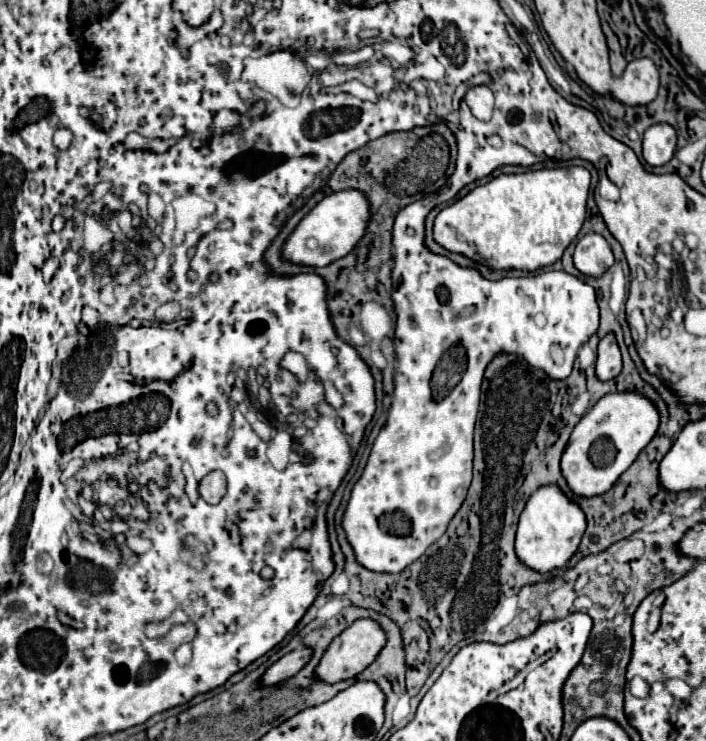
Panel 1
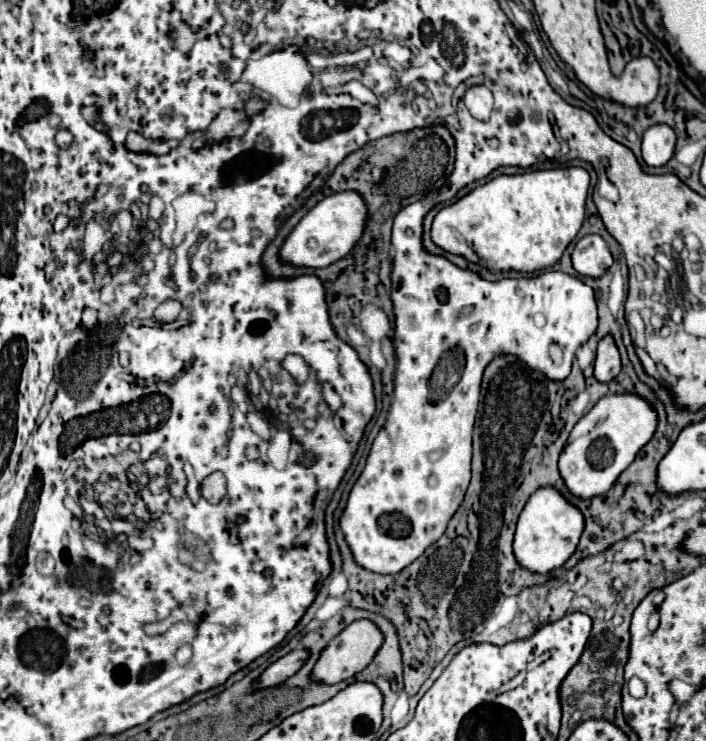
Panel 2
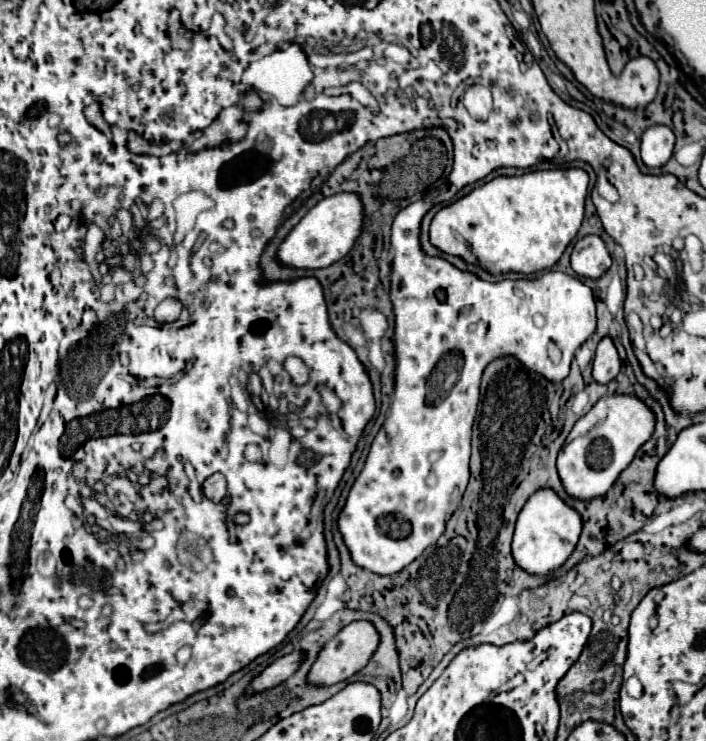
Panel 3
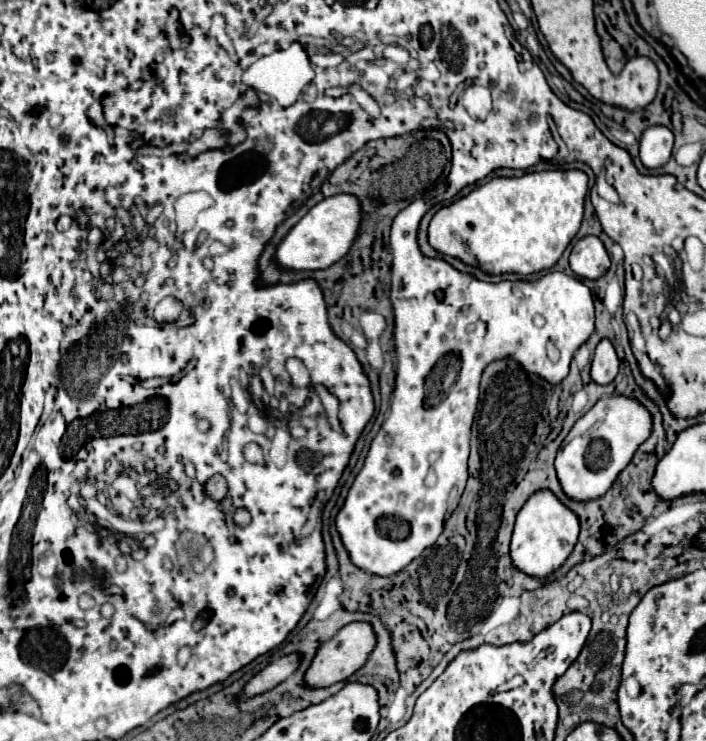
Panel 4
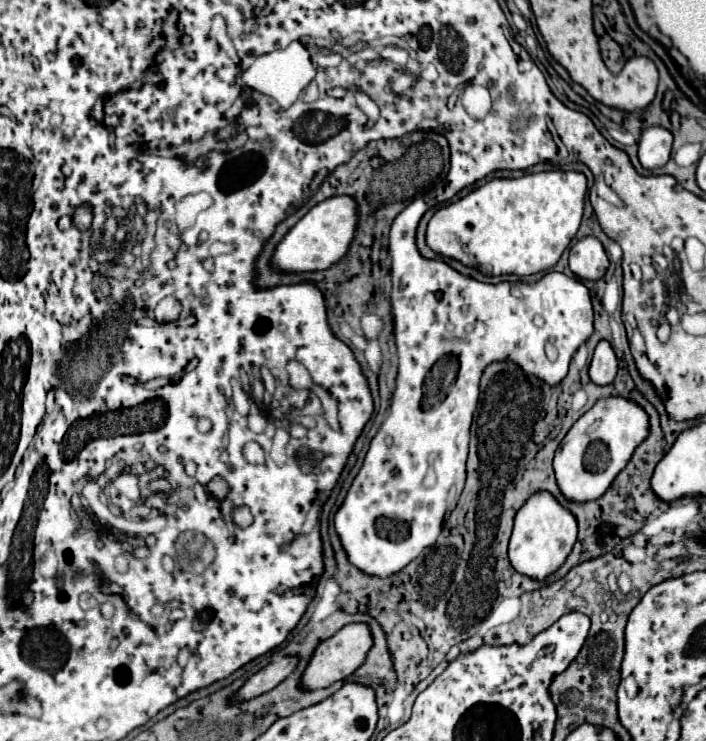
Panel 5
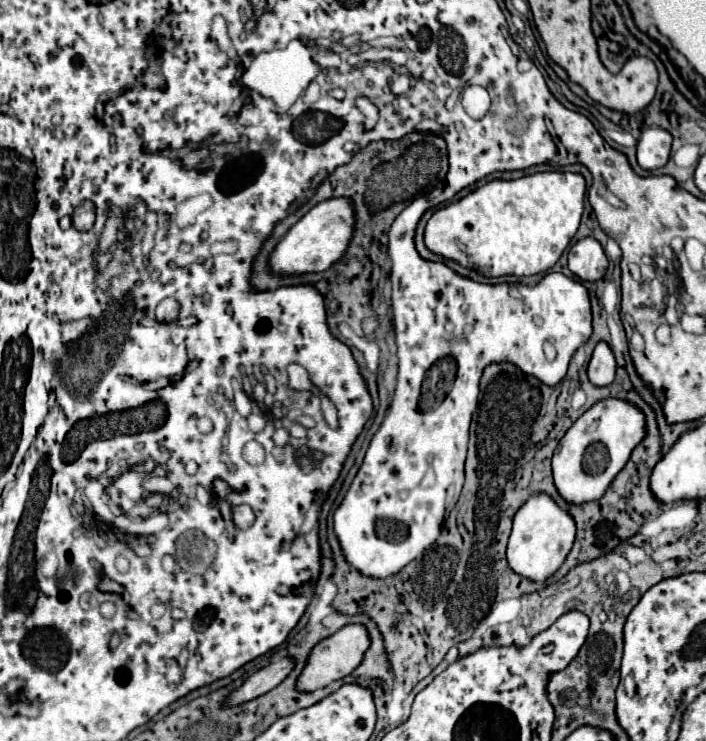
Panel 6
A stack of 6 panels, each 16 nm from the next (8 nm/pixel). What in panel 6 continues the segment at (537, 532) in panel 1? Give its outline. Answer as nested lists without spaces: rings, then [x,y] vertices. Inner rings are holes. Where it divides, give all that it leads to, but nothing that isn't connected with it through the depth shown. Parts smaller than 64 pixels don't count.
[[[540,492],[536,496],[530,496],[514,516],[506,558],[516,574],[542,584],[550,574],[554,574],[562,566],[562,562],[572,550],[574,540],[576,540],[576,522],[570,516],[570,512],[560,508],[550,494]]]

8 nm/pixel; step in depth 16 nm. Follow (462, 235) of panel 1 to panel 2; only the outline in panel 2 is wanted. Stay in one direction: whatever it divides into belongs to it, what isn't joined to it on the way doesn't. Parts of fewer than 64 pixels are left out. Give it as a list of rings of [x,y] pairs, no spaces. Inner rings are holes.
[[[552,168],[552,170],[532,170],[514,176],[498,176],[484,186],[474,188],[464,198],[442,208],[432,222],[432,240],[450,254],[462,254],[470,262],[482,264],[492,272],[498,270],[518,270],[536,272],[552,266],[560,260],[562,252],[576,238],[584,216],[586,198],[590,188],[590,174],[584,168]]]

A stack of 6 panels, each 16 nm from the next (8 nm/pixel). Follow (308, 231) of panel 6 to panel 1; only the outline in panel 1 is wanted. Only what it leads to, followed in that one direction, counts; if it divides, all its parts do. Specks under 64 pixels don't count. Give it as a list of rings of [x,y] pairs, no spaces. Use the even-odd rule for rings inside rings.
[[[348,188],[348,190],[334,192],[326,196],[322,202],[318,202],[304,216],[304,220],[300,220],[300,224],[284,244],[284,256],[296,264],[326,266],[356,248],[356,244],[366,234],[370,216],[372,216],[370,202],[362,190]]]

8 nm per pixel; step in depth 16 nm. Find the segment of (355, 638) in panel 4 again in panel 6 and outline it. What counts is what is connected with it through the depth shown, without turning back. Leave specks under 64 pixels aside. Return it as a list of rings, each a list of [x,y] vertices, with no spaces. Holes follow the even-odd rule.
[[[348,624],[344,628],[340,628],[336,634],[332,634],[330,638],[322,640],[310,654],[310,660],[304,668],[304,672],[298,678],[296,688],[302,692],[312,692],[318,688],[324,688],[336,680],[342,680],[346,676],[350,676],[364,660],[366,650],[370,648],[370,634],[366,630],[364,624]]]

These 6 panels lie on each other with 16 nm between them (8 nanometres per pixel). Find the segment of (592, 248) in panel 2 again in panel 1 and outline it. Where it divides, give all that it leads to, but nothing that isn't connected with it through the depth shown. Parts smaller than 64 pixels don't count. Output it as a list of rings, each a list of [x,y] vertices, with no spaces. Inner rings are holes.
[[[602,234],[582,236],[574,250],[574,266],[586,276],[602,276],[616,262],[614,252]]]

